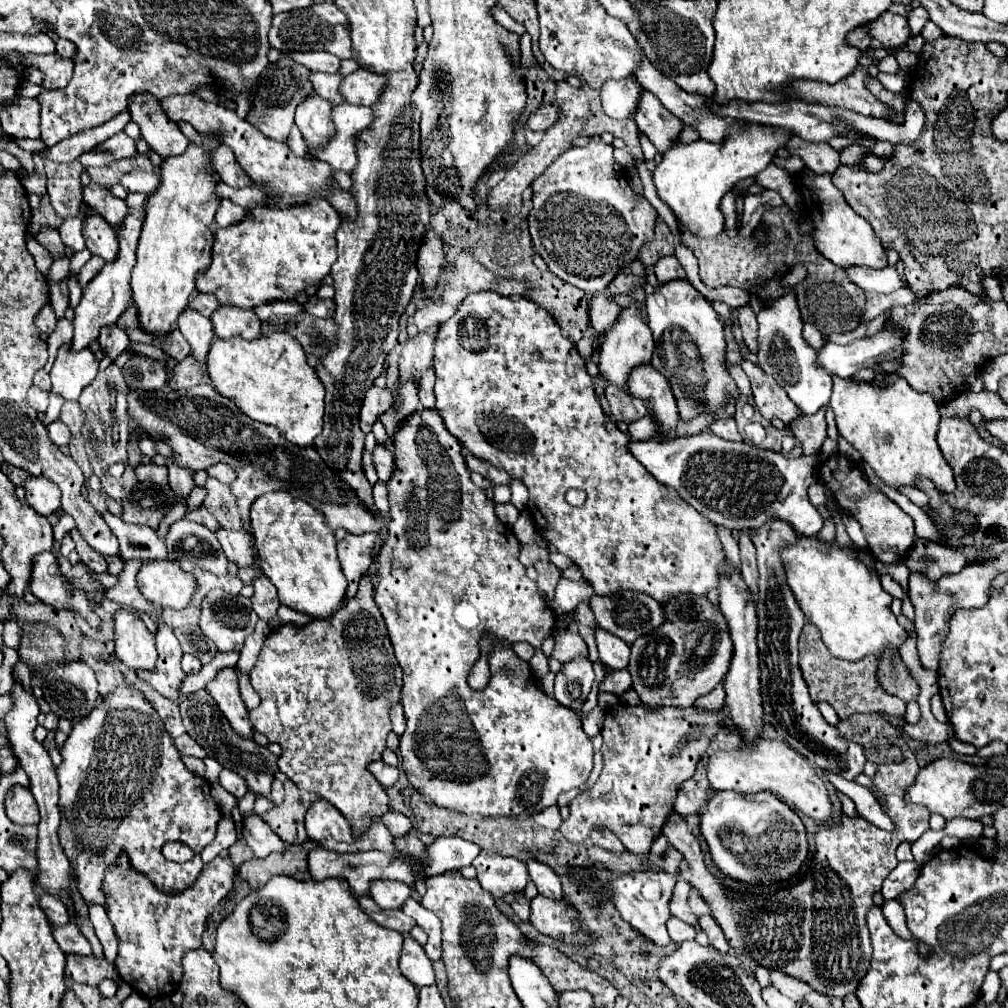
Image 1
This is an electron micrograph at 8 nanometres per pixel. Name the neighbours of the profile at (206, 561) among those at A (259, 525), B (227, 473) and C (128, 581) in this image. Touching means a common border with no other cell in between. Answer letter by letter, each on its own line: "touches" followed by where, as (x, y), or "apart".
A: apart
B: apart
C: apart

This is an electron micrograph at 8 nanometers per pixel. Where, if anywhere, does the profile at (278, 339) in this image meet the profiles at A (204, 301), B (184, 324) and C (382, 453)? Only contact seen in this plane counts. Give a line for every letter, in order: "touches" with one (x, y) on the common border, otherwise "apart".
A: apart
B: touches (207, 350)
C: apart

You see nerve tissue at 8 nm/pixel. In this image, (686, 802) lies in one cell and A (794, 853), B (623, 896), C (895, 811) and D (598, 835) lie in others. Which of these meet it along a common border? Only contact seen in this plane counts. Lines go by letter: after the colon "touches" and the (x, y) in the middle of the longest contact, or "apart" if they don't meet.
A: touches (705, 803)
B: apart
C: touches (679, 814)
D: apart

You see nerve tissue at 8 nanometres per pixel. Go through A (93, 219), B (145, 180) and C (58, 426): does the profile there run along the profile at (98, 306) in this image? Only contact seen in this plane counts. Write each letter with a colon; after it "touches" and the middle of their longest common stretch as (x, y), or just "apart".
A: touches (117, 246)
B: touches (138, 192)
C: apart

